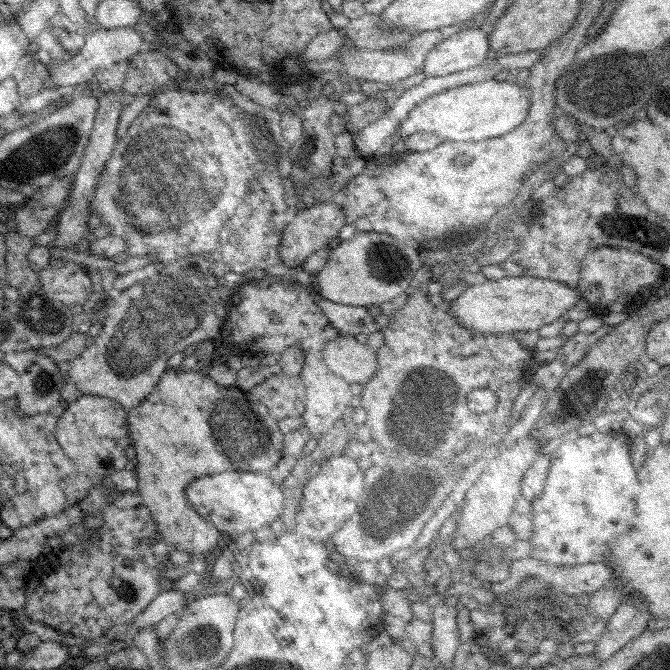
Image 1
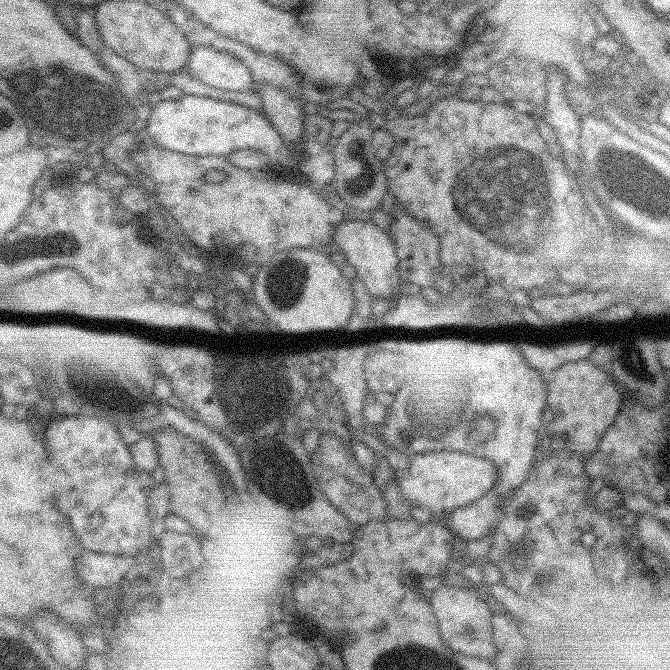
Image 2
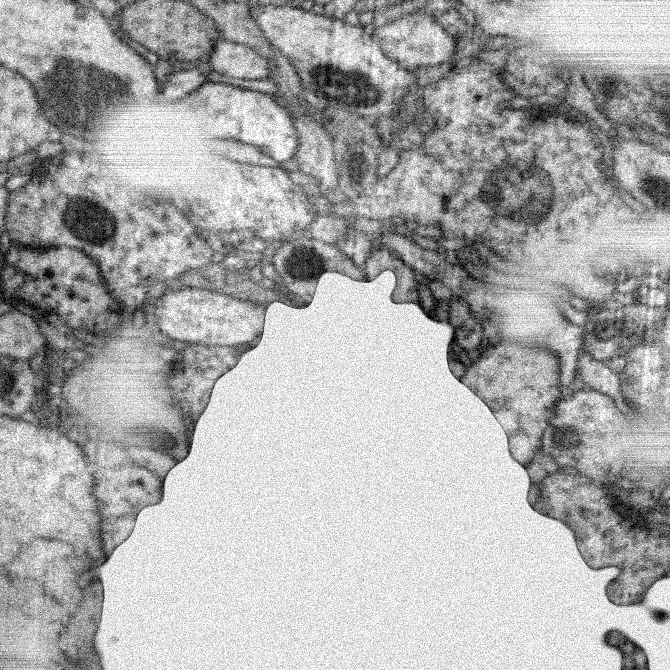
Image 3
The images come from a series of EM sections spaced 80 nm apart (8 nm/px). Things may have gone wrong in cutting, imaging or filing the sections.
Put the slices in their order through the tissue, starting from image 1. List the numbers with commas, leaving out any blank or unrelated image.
1, 2, 3

